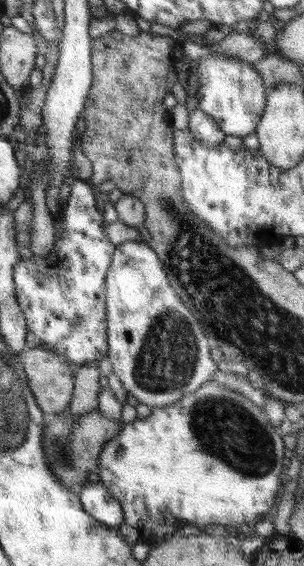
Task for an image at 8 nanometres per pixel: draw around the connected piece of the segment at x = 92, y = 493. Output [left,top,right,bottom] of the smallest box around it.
[80,482,124,527]

